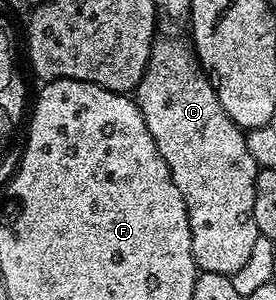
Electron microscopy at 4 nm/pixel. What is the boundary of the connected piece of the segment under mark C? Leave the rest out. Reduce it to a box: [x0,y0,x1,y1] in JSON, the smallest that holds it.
[136,37,260,276]

